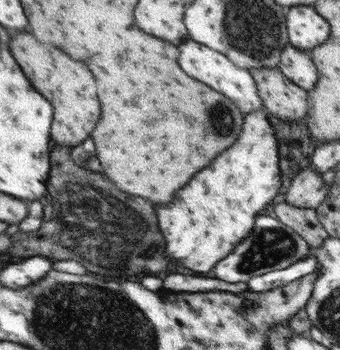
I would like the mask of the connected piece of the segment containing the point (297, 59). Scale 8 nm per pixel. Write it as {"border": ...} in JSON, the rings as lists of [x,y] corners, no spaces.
{"border":[[[289,44],[282,48],[276,68],[286,75],[292,83],[299,85],[306,91],[313,88],[313,84],[317,80],[317,72],[315,72],[315,66],[309,56]]]}

